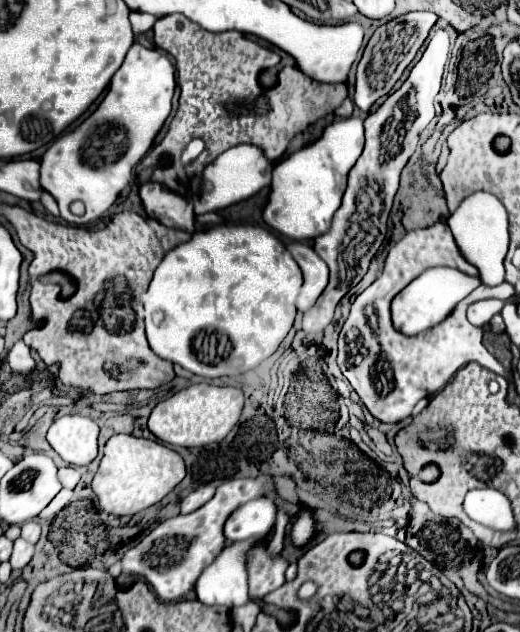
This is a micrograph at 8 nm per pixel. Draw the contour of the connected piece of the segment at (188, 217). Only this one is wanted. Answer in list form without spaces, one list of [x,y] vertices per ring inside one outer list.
[[[144,184],[140,186],[140,198],[144,202],[146,214],[160,220],[164,226],[180,228],[194,232],[194,206],[190,200],[182,198],[176,192],[168,192],[162,184]]]

